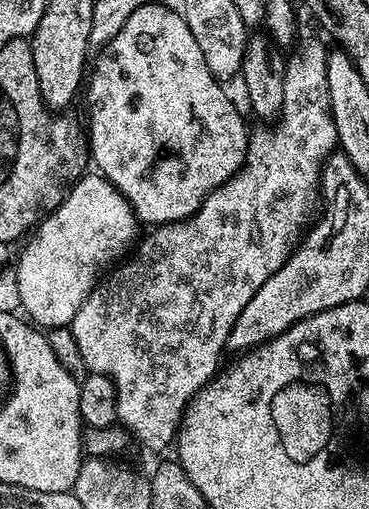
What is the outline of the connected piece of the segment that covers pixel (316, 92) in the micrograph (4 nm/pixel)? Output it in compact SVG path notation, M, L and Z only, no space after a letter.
M306 42L302 47L300 46L293 51L294 55L289 55L286 64L284 104L282 105L282 113L276 122L278 134L274 130L253 131L250 134L250 142L246 146L245 164L225 184L210 193L191 218L186 218L183 222L170 222L166 226L153 227L149 231L150 235L143 242L141 239L137 243L133 253L121 265L109 271L108 277L110 279L107 282L106 279L99 281L93 292L86 297L80 312L76 312L76 316L68 327L68 333L74 337L74 346L78 349L83 364L87 366L85 369L91 374L108 376L114 382L118 393L118 422L129 431L131 439L137 444L139 442L146 450L162 450L169 442L171 445L177 439L178 427L182 424L182 414L186 411L186 405L196 397L199 390L211 378L219 373L218 357L226 350L226 341L230 335L232 324L236 324L236 316L240 316L240 312L244 312L244 304L248 304L248 300L252 300L252 296L256 296L260 284L264 284L264 280L268 280L268 276L272 276L272 272L279 270L284 264L284 260L288 260L288 256L298 245L299 238L307 229L308 223L319 205L322 166L329 160L330 155L335 153L338 146L338 133L328 100L327 47L322 47L318 42Z

